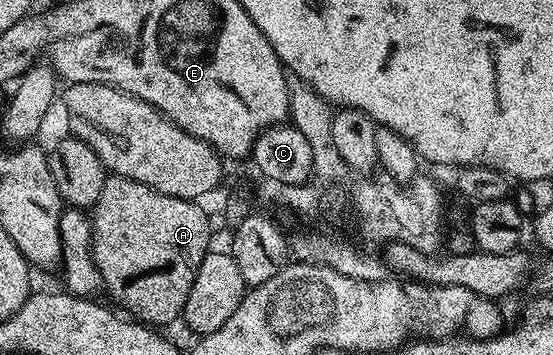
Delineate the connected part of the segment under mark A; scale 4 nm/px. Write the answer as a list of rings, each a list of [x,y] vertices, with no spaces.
[[[108,174],[93,208],[93,250],[95,267],[99,270],[102,286],[123,307],[132,311],[136,320],[147,325],[171,323],[178,320],[185,309],[189,289],[193,289],[195,271],[211,250],[213,232],[208,221],[208,212],[199,208],[198,202],[169,197],[165,193],[134,183],[120,175]]]

